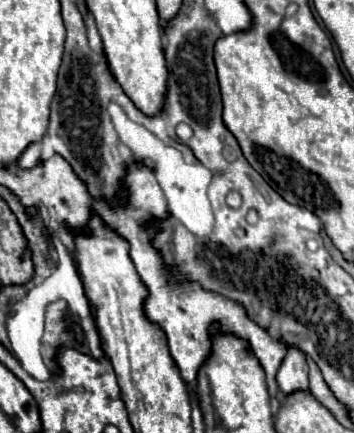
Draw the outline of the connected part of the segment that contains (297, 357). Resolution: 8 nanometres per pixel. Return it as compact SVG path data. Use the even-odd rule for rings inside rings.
M287 350L287 356L277 372L277 384L281 394L285 396L295 392L307 392L307 362L301 350Z

